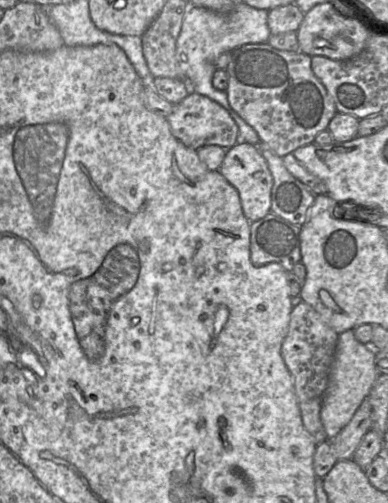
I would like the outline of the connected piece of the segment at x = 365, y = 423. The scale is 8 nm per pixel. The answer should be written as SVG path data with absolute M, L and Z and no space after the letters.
M366 398L350 422L334 437L327 439L338 460L351 459L364 435L372 426L372 407Z

